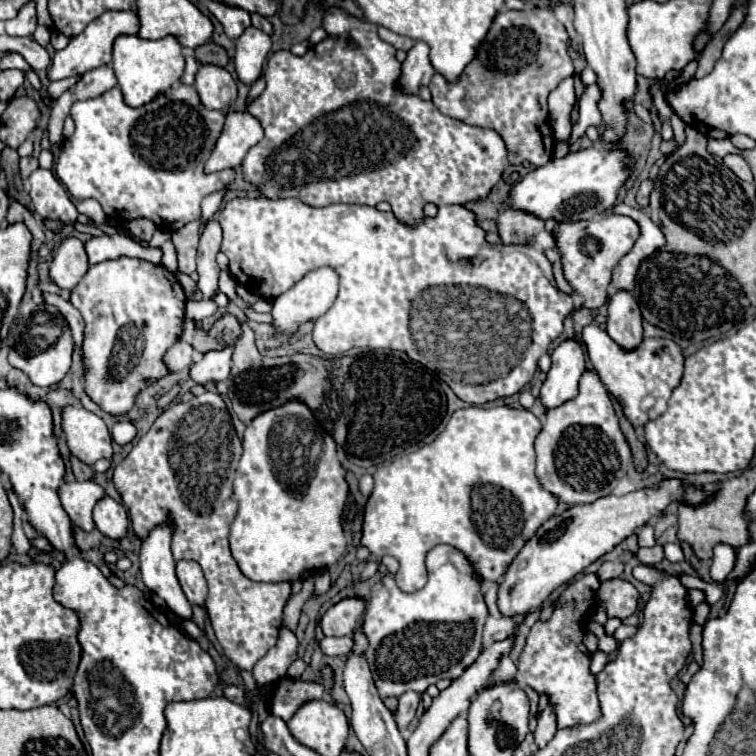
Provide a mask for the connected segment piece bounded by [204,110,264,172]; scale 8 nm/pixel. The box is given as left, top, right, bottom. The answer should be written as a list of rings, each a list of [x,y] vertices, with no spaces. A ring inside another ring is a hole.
[[[248,110],[228,112],[224,130],[216,142],[216,148],[206,162],[206,172],[218,172],[224,168],[236,168],[244,160],[246,152],[264,138],[264,130],[258,118]]]

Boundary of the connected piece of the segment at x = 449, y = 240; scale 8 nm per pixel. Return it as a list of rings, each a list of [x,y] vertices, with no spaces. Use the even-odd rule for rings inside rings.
[[[234,198],[230,202],[226,202],[226,206],[218,212],[218,222],[224,230],[224,240],[222,240],[222,252],[228,256],[230,260],[230,274],[234,276],[234,280],[242,286],[246,286],[248,290],[260,290],[254,292],[262,298],[276,298],[282,292],[286,292],[290,286],[294,286],[306,272],[320,268],[320,266],[332,266],[339,274],[339,292],[336,302],[332,304],[332,308],[320,316],[314,324],[314,342],[316,346],[326,352],[326,354],[342,354],[354,346],[370,346],[370,348],[388,348],[388,350],[400,350],[406,352],[412,360],[424,364],[426,368],[430,368],[432,372],[436,372],[450,388],[452,392],[466,404],[472,406],[480,406],[486,402],[492,402],[496,398],[506,398],[512,396],[516,392],[520,392],[530,378],[536,372],[536,362],[542,354],[546,354],[552,346],[552,342],[562,334],[562,322],[564,318],[572,312],[574,302],[570,294],[562,294],[554,282],[552,276],[552,266],[548,262],[548,258],[538,252],[532,244],[488,244],[486,242],[486,232],[478,226],[476,216],[472,210],[468,210],[462,204],[452,204],[452,206],[440,206],[436,218],[424,218],[424,222],[416,228],[410,230],[406,226],[402,226],[392,212],[378,212],[376,208],[370,206],[358,206],[358,204],[330,204],[330,206],[308,206],[304,202],[300,202],[298,198],[280,198],[280,200],[270,200],[270,198]],[[416,298],[416,310],[424,310],[422,306],[418,306],[418,302],[422,300],[422,304],[430,304],[430,342],[424,340],[424,330],[420,330],[420,324],[416,328],[410,328],[410,312],[412,312],[412,302]]]

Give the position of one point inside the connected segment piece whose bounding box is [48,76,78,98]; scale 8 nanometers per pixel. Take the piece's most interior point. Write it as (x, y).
(57, 87)

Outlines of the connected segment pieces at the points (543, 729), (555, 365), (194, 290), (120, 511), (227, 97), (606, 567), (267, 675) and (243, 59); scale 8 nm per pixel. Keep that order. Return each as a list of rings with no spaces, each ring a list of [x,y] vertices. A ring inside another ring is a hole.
[[[546,706],[546,710],[542,712],[540,720],[538,720],[538,726],[536,726],[536,732],[534,732],[534,742],[536,742],[536,748],[544,748],[556,734],[556,714],[552,710],[552,706]]]
[[[566,338],[552,350],[552,368],[540,390],[546,408],[556,408],[578,394],[578,380],[586,368],[586,352],[574,338]]]
[[[176,270],[176,278],[178,278],[178,282],[182,284],[182,288],[184,288],[188,300],[196,300],[196,302],[202,300],[202,292],[198,292],[198,284],[196,284],[188,274]]]
[[[108,496],[96,504],[94,522],[96,522],[96,528],[112,540],[122,540],[128,536],[128,528],[130,528],[128,514],[124,506],[120,506],[118,502],[114,502]]]
[[[200,64],[196,72],[196,90],[206,108],[228,110],[236,100],[236,80],[226,68],[214,64]]]
[[[614,560],[614,562],[602,562],[600,570],[597,571],[597,576],[601,582],[610,580],[612,578],[618,578],[624,570],[624,564],[620,560]]]
[[[282,626],[276,646],[272,646],[268,650],[268,654],[252,670],[256,682],[258,684],[268,684],[268,682],[282,680],[286,676],[288,666],[296,660],[296,654],[298,654],[296,634],[290,628]]]
[[[250,26],[242,36],[236,40],[236,54],[234,54],[234,64],[238,78],[246,84],[252,84],[258,80],[262,66],[270,54],[272,40],[266,32]]]

